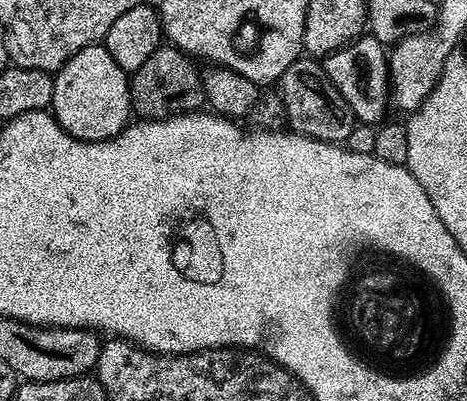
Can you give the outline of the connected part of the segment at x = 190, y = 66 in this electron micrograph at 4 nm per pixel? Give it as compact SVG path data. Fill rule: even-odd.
M160 44L141 64L141 68L133 71L129 78L131 87L131 109L140 119L172 118L175 114L195 112L204 105L203 75L197 68L196 59L183 50L170 44Z

